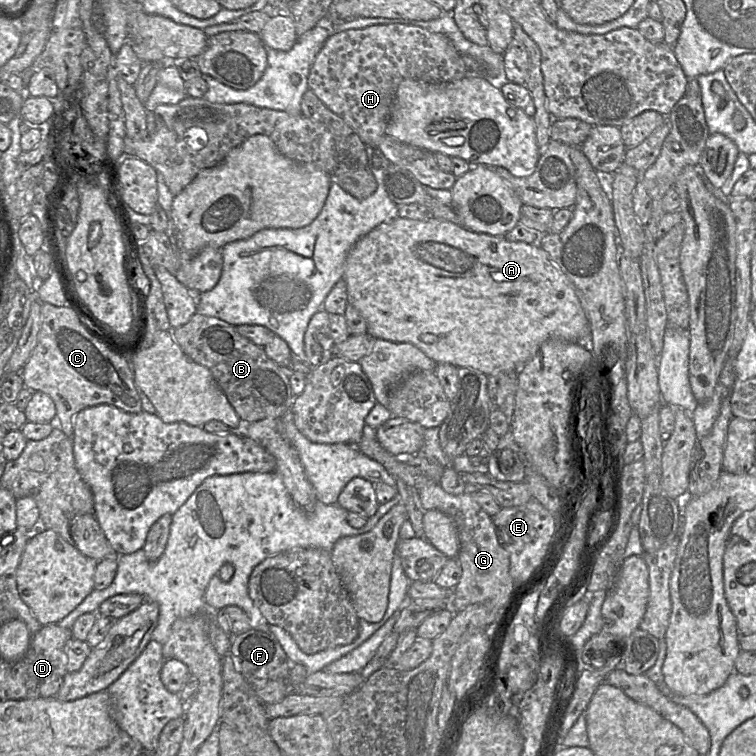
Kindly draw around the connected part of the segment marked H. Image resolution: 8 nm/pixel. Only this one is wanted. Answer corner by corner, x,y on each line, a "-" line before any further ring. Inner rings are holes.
405,24
348,29
328,37
308,76
308,87
340,116
366,146
377,147
385,136
399,84
405,79
429,83
456,81
468,75
457,49
440,33

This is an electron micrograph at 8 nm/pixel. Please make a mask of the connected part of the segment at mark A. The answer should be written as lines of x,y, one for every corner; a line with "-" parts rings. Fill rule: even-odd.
397,217
378,225
355,243
346,258
343,278
347,284
348,303
352,304
366,320
369,335
391,342
411,343
436,363
468,367
488,376
504,370
519,369
548,339
575,342
592,352
592,341
583,342
589,335
589,322
572,283
550,255
537,244
511,242
504,236
474,232
463,225
435,217
429,221

